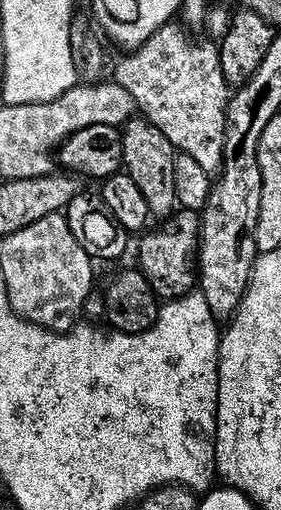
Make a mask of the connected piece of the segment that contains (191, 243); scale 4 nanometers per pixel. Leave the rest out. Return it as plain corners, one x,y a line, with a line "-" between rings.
185,207
174,210
161,227
150,228
138,239
137,255
138,268
151,285
154,295
161,301
178,299
194,288
197,281
194,249
197,245
197,236
200,234
200,214
198,210

